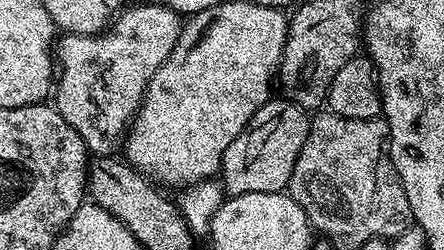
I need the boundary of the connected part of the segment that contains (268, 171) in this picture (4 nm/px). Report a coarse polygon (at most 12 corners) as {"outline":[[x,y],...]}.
{"outline":[[271,98],[223,154],[229,196],[285,192],[310,113]]}

